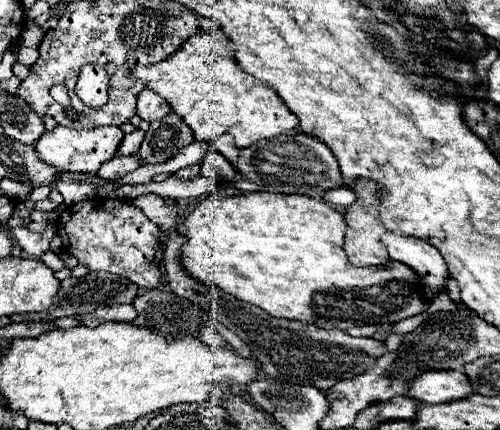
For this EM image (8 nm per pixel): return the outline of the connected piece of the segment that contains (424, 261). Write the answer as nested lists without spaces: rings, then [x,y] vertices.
[[[386,231],[380,239],[386,245],[390,259],[406,263],[422,277],[426,297],[432,297],[434,293],[438,293],[444,287],[448,269],[446,269],[442,255],[432,245],[428,245],[426,241],[420,241],[420,239],[402,237],[392,231]]]

